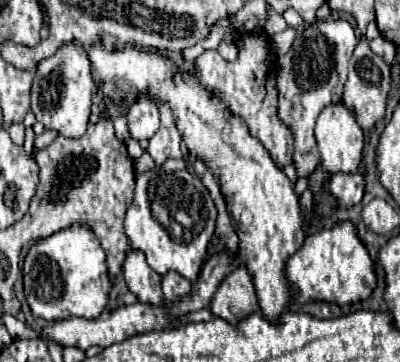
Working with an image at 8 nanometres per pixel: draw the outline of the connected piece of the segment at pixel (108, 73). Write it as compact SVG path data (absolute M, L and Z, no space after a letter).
M94 42L90 46L88 58L98 92L102 92L112 104L120 104L124 98L124 104L132 106L132 102L142 94L156 102L162 98L162 102L170 104L170 110L174 110L174 124L178 126L184 146L192 156L202 160L218 180L228 216L240 238L240 262L252 276L264 316L276 320L290 300L290 288L282 274L284 262L306 238L292 182L276 166L262 142L250 134L244 118L230 114L220 94L206 90L206 86L198 82L198 74L176 68L172 58L154 50L138 50L134 46L108 50L102 42Z

